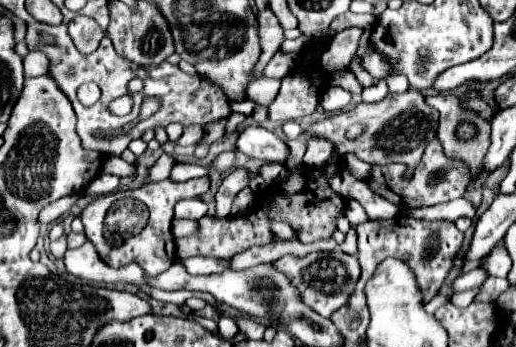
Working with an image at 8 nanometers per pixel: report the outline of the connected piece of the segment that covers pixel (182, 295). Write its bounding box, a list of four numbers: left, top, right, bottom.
[138,285,220,309]

